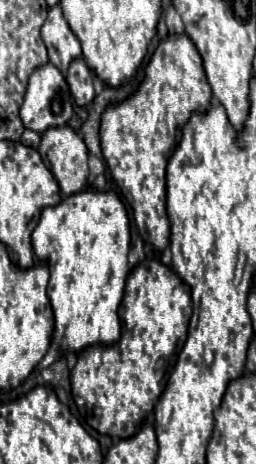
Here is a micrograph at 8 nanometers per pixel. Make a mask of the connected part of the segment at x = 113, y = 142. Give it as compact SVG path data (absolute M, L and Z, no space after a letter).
M168 34L168 38L160 40L150 62L144 68L144 80L138 90L122 102L108 104L102 120L100 120L100 142L106 166L112 172L112 178L120 186L128 204L134 210L134 220L140 236L154 246L154 250L162 250L168 246L170 238L170 220L166 216L166 164L174 152L174 144L180 138L182 124L188 122L190 114L196 110L206 110L212 100L212 90L206 80L202 58L194 46L194 42L186 34Z

